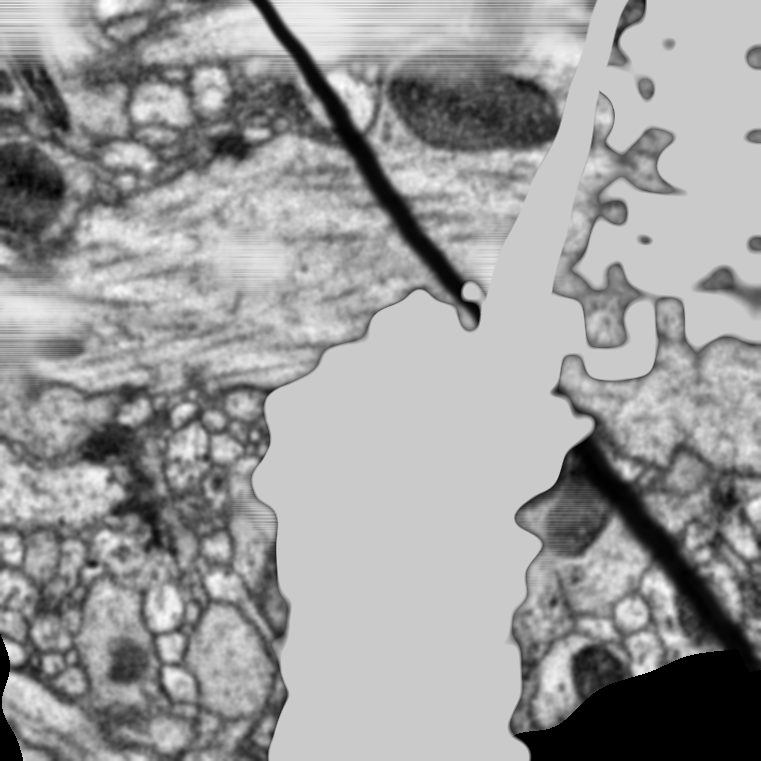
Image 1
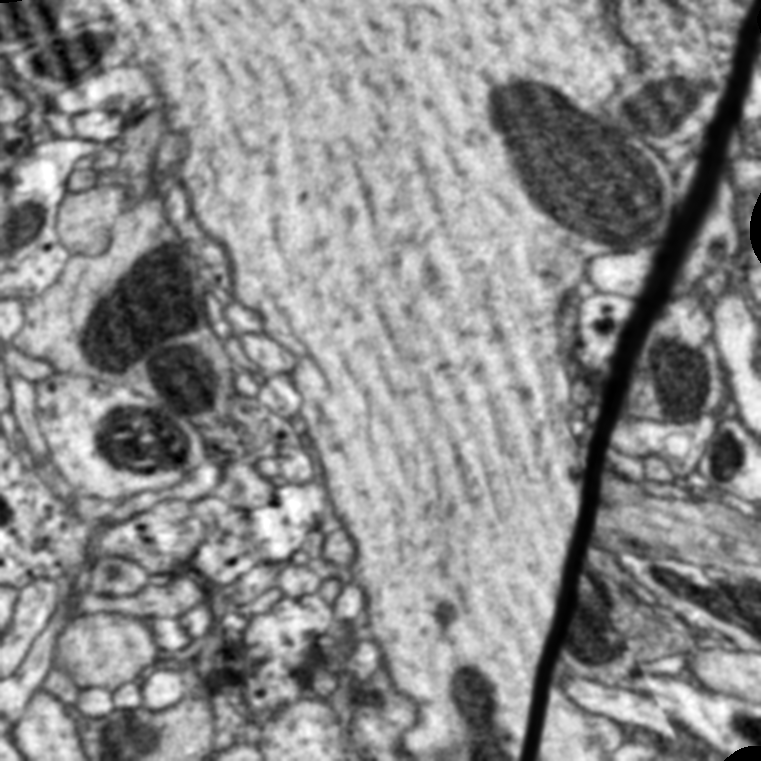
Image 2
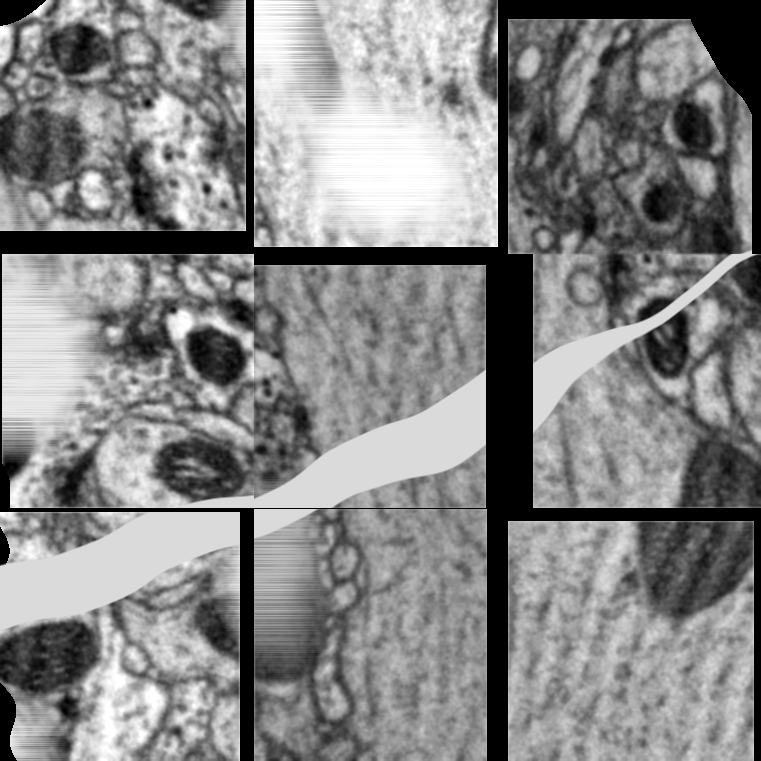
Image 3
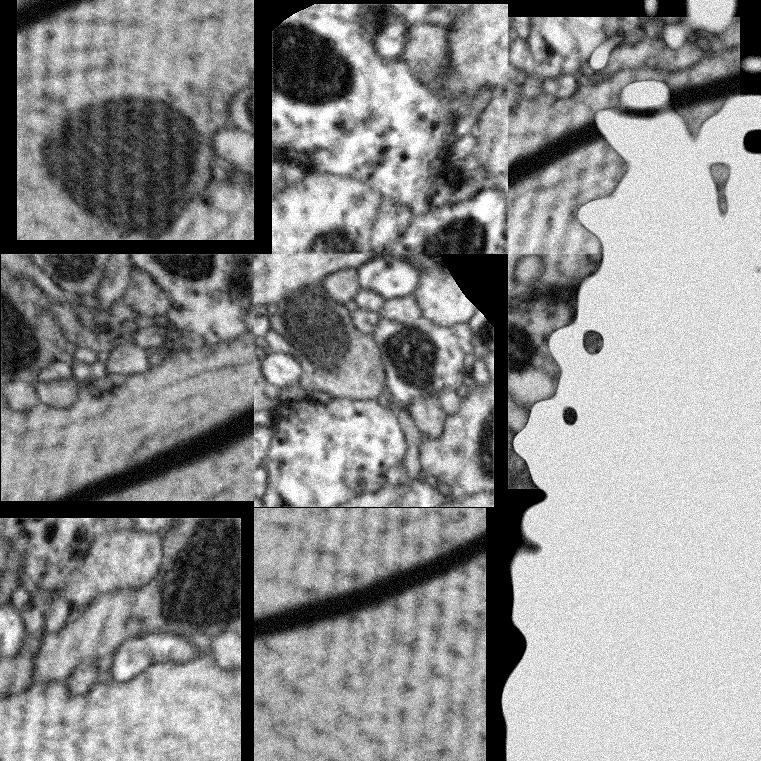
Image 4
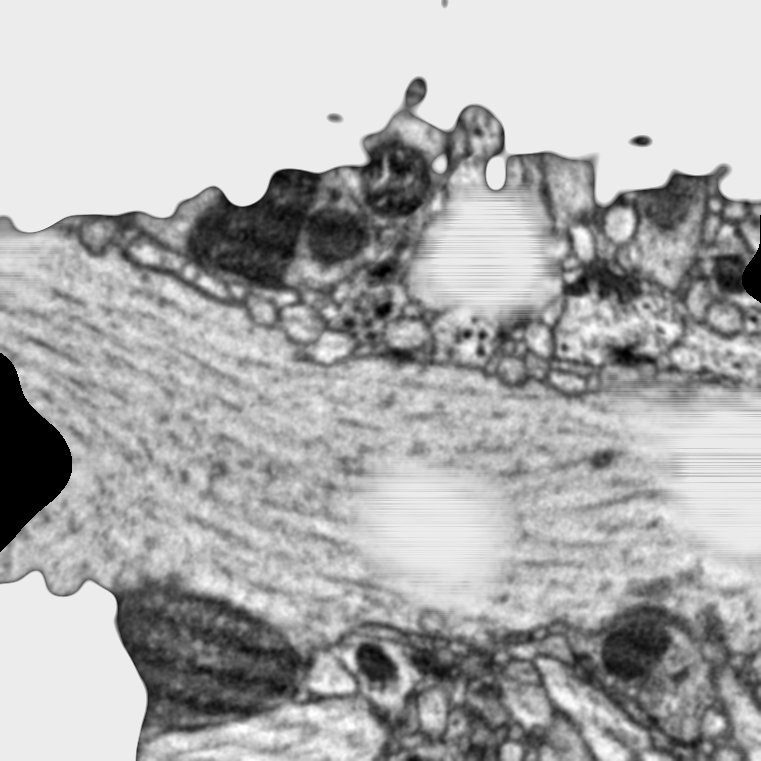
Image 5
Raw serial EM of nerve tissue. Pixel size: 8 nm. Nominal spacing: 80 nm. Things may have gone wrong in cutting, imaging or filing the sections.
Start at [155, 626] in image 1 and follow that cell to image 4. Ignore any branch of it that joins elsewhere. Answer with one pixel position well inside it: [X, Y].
[281, 371]

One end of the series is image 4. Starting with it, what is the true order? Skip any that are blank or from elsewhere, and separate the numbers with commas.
4, 3, 5, 2, 1

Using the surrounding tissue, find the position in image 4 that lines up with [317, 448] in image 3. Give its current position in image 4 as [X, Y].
[143, 370]

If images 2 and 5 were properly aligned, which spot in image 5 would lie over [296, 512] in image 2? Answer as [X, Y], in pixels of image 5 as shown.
[471, 329]

